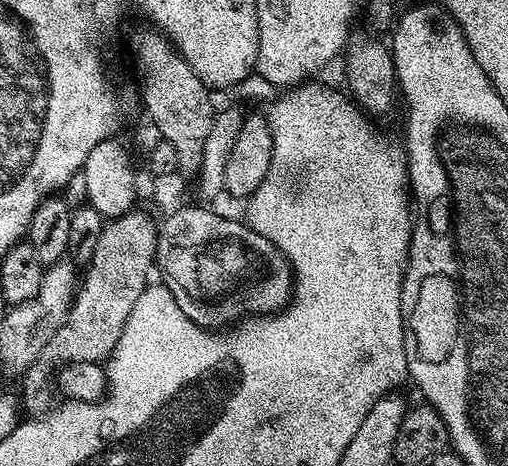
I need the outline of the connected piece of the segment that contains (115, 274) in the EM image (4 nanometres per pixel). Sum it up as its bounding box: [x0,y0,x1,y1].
[22,211,156,415]

